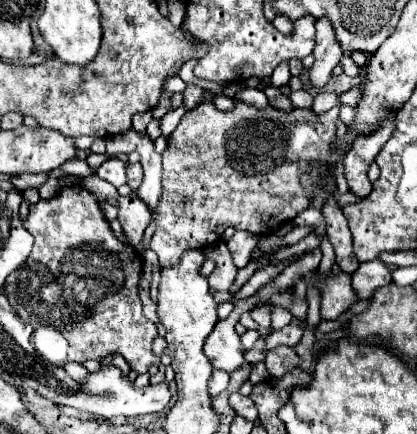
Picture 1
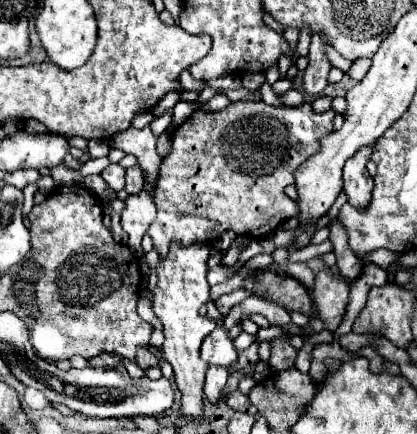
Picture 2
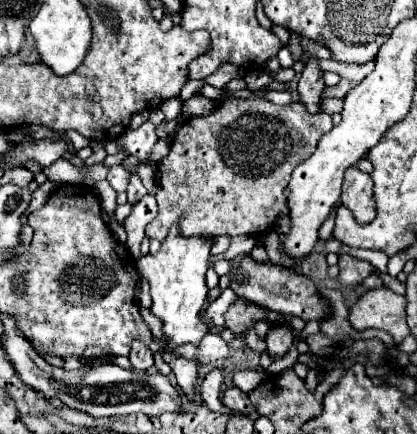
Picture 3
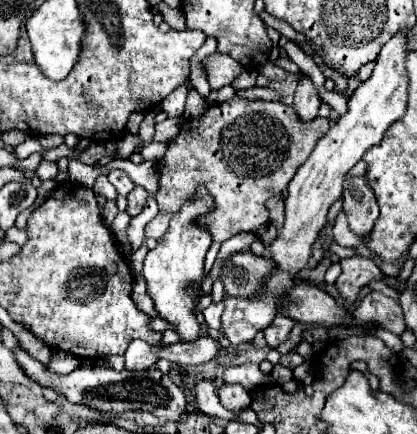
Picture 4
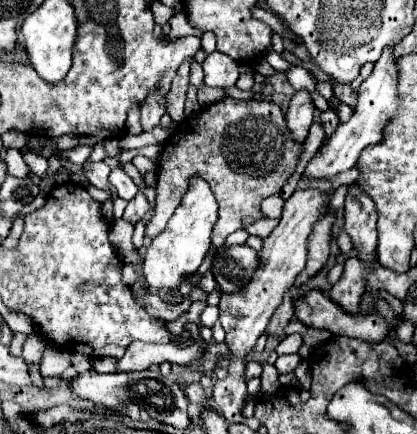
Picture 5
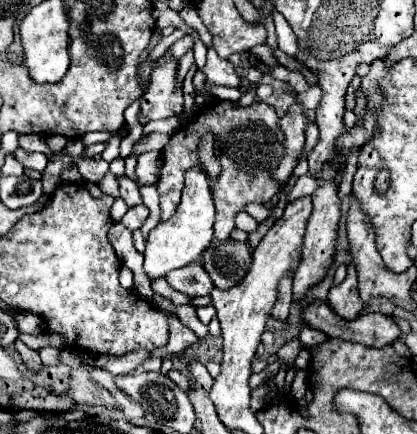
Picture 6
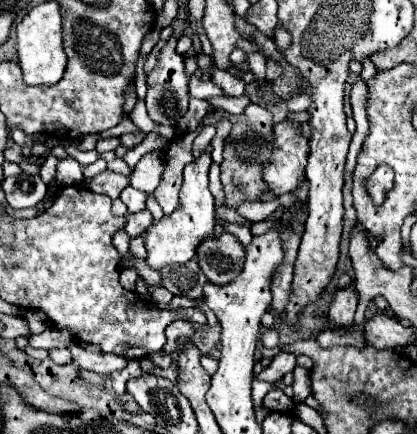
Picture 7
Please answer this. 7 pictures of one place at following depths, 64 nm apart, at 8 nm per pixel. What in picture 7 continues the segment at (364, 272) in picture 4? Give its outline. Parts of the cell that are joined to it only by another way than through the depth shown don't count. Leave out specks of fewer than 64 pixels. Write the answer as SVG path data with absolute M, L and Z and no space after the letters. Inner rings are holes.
M350 282L346 288L338 288L334 292L328 318L336 326L350 326L350 324L354 324L356 306L358 306L358 296L354 290L354 282Z

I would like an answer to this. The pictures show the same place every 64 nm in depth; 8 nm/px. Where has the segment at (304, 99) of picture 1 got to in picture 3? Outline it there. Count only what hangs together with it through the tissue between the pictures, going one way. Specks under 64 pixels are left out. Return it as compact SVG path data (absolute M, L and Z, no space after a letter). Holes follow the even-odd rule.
M268 90L268 92L266 92L266 98L268 98L268 100L272 100L274 104L284 104L284 106L286 106L286 104L292 104L292 102L294 102L292 94L288 94L286 90L284 90L284 92L276 92L276 90Z

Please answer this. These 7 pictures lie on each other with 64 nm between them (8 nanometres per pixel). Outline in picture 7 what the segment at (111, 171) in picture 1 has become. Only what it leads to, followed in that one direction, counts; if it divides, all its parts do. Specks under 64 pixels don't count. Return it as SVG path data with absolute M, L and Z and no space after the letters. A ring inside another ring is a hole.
M130 184L122 190L120 200L128 206L128 212L138 212L138 210L146 208L146 204L144 204L146 202L146 194L140 192L140 190L136 190L136 188L132 188Z

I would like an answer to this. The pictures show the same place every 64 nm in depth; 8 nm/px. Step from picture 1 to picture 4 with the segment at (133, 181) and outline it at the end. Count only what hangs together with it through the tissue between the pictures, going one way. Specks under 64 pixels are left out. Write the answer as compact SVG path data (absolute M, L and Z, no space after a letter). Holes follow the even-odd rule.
M134 186L134 190L128 194L128 214L130 216L136 216L140 214L140 210L144 208L144 202L148 198L148 192L142 188L142 186Z

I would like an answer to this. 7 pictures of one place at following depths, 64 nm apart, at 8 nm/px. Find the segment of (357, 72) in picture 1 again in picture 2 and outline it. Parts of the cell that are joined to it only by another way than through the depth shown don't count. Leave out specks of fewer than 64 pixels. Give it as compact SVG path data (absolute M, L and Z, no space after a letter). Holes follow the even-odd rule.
M331 45L325 48L326 56L334 67L339 68L344 73L348 73L352 62L342 57Z

